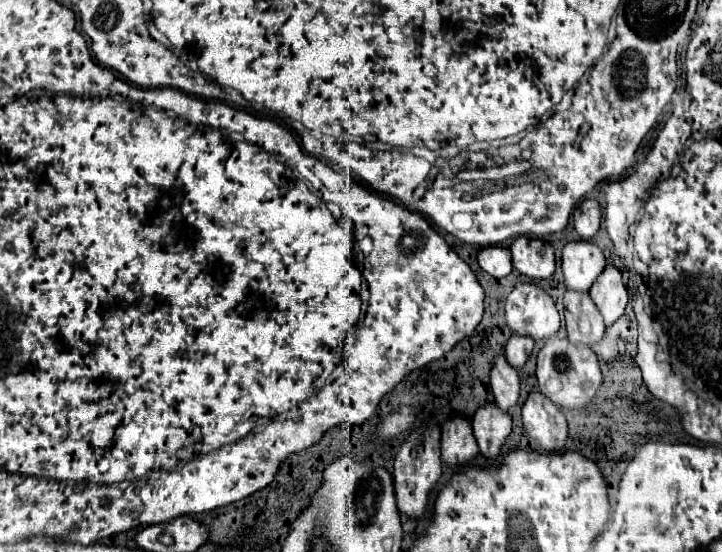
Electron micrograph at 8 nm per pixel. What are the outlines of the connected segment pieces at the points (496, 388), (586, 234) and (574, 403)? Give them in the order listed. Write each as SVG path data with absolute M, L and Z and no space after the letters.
M505 354L497 356L497 362L491 370L491 390L493 390L493 396L495 396L495 404L503 412L513 414L513 408L519 402L519 376L507 364Z
M583 200L573 212L573 226L581 240L591 240L601 226L601 210L597 200Z
M551 338L537 356L537 382L541 394L549 398L557 408L575 410L587 406L595 398L599 386L603 384L603 376L599 370L597 356L591 348L575 346L569 340Z

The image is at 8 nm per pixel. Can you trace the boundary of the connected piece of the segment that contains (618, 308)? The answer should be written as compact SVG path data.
M607 266L599 274L599 280L595 280L595 284L591 286L589 296L591 296L593 304L597 306L597 310L601 312L601 316L605 318L607 326L611 326L615 320L619 320L623 316L627 300L629 300L619 268Z

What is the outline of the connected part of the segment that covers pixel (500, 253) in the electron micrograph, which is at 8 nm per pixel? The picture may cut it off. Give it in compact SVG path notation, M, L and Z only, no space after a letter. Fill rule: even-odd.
M483 248L477 256L479 266L493 276L495 280L505 278L513 268L511 268L511 252L507 248Z

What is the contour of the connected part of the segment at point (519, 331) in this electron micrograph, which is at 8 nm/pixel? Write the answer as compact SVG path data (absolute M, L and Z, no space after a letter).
M517 284L505 300L505 320L515 336L527 336L535 342L555 336L561 318L551 296L535 284Z

